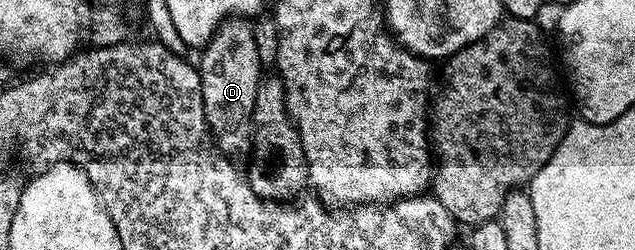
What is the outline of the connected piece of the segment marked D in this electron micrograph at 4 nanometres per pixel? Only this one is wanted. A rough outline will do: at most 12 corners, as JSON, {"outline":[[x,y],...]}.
{"outline":[[223,21],[200,56],[205,120],[230,158],[253,146],[263,67],[253,24]]}

